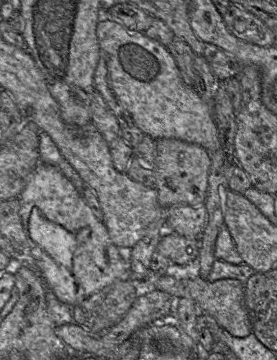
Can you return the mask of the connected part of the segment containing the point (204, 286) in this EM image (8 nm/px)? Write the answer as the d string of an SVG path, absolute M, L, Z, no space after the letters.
M148 269L143 278L155 290L168 293L174 299L187 298L192 300L201 313L213 317L220 328L226 330L234 337L244 338L252 333L252 326L248 312L244 305L244 284L236 279L220 279L209 282L207 279L176 279L167 274L159 274Z

